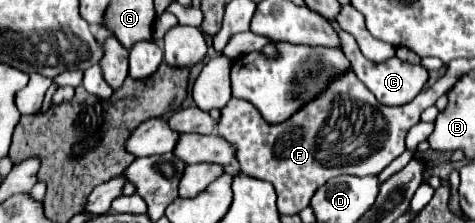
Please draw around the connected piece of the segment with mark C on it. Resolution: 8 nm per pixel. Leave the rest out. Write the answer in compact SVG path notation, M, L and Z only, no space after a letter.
M333 20L331 24L335 26L335 30L337 30L339 36L341 36L343 54L345 54L347 60L351 62L353 72L355 72L357 78L373 92L373 96L375 96L381 104L385 104L385 106L403 106L403 104L407 104L409 100L413 100L413 98L423 90L423 86L425 86L425 82L427 82L427 70L425 70L421 64L415 66L415 64L409 64L409 62L399 60L397 56L393 56L393 58L385 60L385 62L379 62L379 64L377 64L377 62L371 62L371 60L367 60L367 58L361 54L359 46L357 46L357 42L355 42L355 38L353 38L351 34L343 32L343 30L337 26L335 20Z

